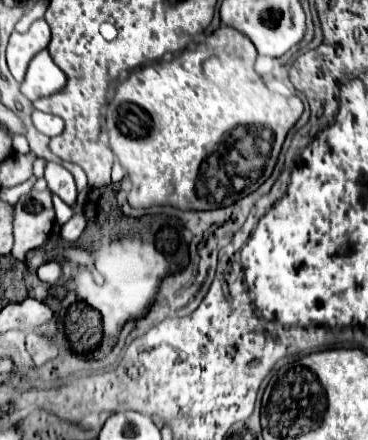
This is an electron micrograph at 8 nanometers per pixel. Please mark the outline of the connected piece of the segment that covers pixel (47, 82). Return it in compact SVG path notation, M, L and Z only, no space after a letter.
M45 56L45 66L35 66L35 74L27 74L21 82L21 92L27 98L53 96L65 88L65 74L55 66L51 56Z

